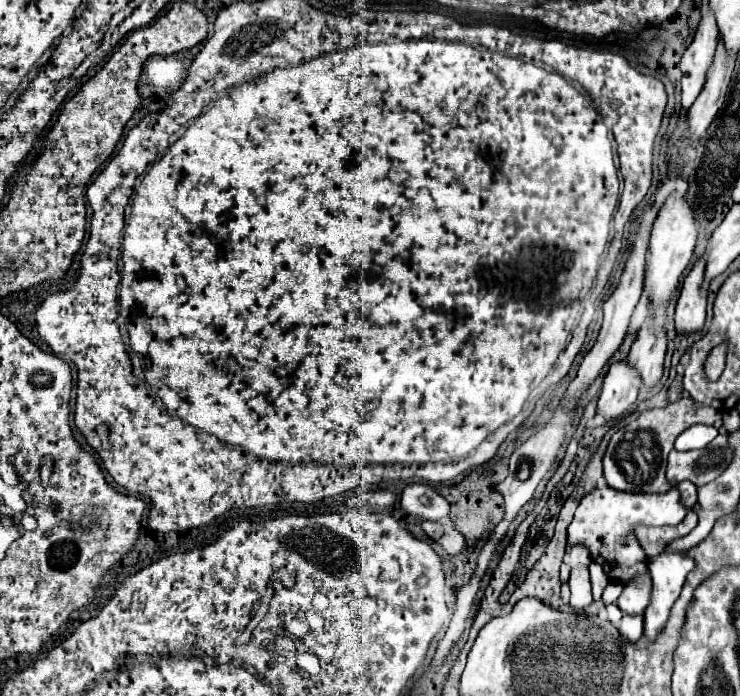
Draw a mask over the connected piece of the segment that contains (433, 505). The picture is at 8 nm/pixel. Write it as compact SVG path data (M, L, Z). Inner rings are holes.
M412 483L404 487L400 505L408 515L428 521L440 521L450 513L448 501L440 493L436 493L430 485L422 485L422 483Z

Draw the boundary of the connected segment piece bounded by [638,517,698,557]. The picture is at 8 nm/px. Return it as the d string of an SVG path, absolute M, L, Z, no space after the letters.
M686 517L682 523L674 527L638 527L638 541L642 541L642 547L648 557L660 555L668 543L674 539L680 539L688 535L698 525L698 517Z

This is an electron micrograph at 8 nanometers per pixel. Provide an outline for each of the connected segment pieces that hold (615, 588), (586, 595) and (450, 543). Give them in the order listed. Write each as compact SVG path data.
M610 583L604 593L602 593L602 601L608 605L608 603L616 603L616 599L620 597L622 593L622 585L620 583Z
M576 567L570 573L570 607L576 613L584 613L586 607L592 603L592 591L590 591L590 577L588 567Z
M450 525L450 529L446 531L446 535L438 535L438 539L436 539L440 545L442 545L442 549L448 553L448 555L458 555L460 551L462 551L462 547L464 547L464 537Z

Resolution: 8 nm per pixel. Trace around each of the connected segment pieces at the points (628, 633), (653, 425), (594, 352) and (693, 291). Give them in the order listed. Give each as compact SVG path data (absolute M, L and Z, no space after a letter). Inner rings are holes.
M624 615L622 621L618 623L618 631L628 643L636 643L642 637L642 623L644 623L644 619L640 615L638 617Z
M682 397L676 403L670 403L662 409L648 409L638 415L624 429L618 429L608 445L604 455L604 477L608 487L628 493L668 493L672 489L680 491L682 505L690 511L696 503L696 485L682 481L672 485L666 479L666 457L674 447L674 439L692 425L714 425L720 419L720 413L712 407L696 407L692 397Z
M640 223L638 227L638 233L634 237L634 245L632 245L632 253L626 261L626 267L624 267L624 273L620 277L620 283L618 287L614 289L614 293L606 299L604 303L604 323L602 323L602 329L600 329L600 335L598 335L598 341L596 345L584 355L582 363L580 363L580 369L578 369L578 375L576 379L570 383L564 399L562 399L562 405L564 407L578 407L580 401L584 399L586 395L586 389L588 385L592 383L592 379L602 371L604 363L608 361L608 357L620 347L622 339L626 337L626 329L628 329L628 323L630 323L630 317L634 313L634 307L638 305L638 299L642 295L642 279L644 279L644 257L648 253L648 239L650 239L650 229L652 225L650 223Z
M704 259L684 279L678 305L676 305L676 333L696 333L706 321L706 285L704 285Z

